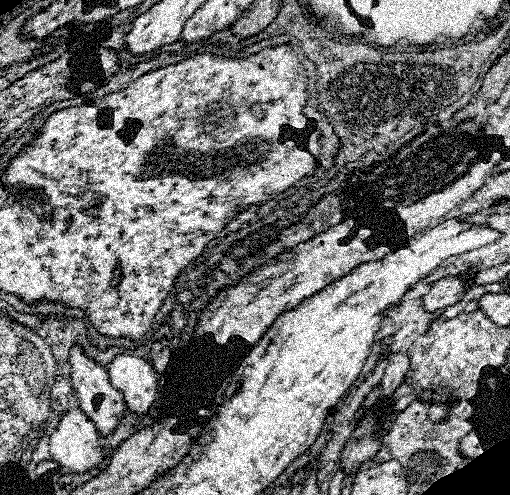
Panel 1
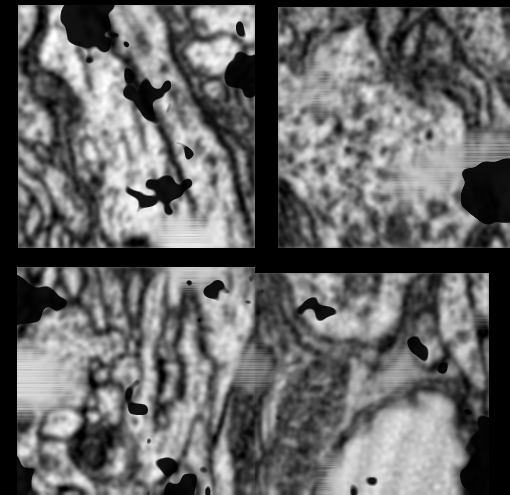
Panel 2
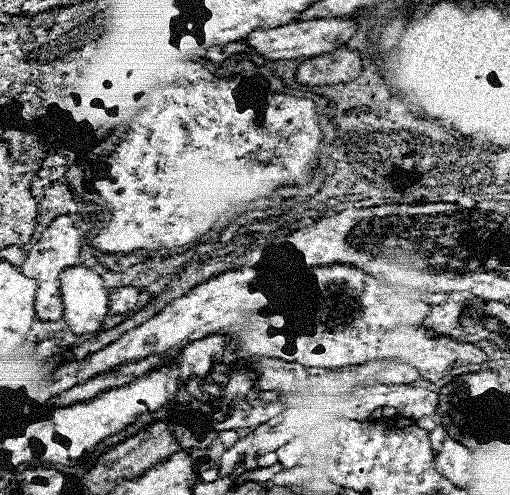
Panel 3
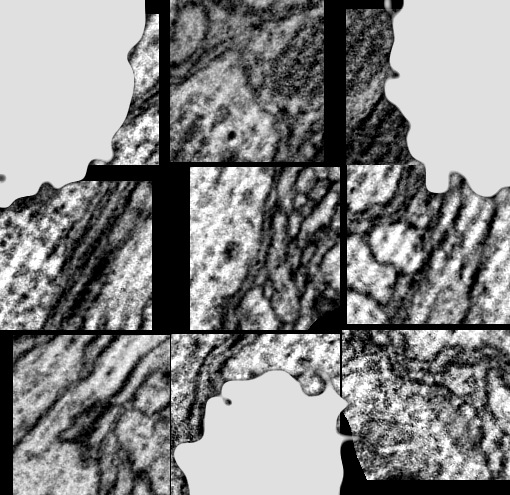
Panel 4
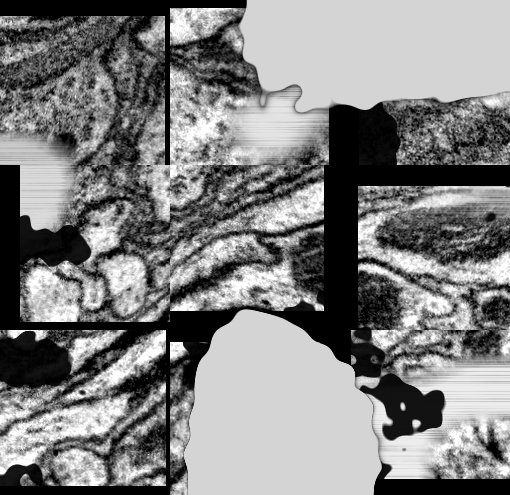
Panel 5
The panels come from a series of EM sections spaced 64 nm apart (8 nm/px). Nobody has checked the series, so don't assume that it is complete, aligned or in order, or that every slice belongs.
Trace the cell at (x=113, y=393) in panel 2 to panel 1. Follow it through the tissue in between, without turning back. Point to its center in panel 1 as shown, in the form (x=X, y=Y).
(x=487, y=277)

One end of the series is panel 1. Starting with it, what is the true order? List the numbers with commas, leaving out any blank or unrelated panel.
1, 4, 2, 3, 5

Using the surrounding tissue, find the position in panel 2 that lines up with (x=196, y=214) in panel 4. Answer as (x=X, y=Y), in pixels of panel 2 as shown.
(x=136, y=154)

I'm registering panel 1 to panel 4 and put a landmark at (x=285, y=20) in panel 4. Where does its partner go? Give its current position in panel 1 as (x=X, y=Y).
(x=338, y=46)

